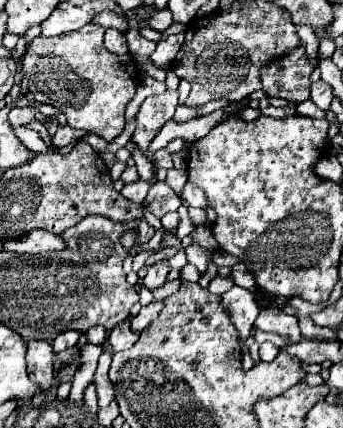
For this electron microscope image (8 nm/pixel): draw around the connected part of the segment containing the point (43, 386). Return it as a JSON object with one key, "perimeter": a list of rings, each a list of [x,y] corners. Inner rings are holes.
{"perimeter":[[[47,341],[27,343],[27,373],[41,393],[53,387],[53,349]]]}

